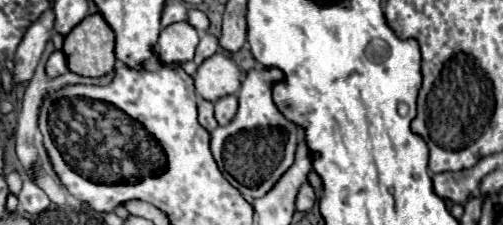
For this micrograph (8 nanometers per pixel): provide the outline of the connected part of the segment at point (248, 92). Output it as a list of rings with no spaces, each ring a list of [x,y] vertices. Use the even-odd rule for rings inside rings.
[[[253,69],[247,73],[239,91],[239,111],[225,127],[217,127],[211,133],[211,153],[223,173],[223,177],[251,203],[269,193],[283,173],[295,161],[295,149],[299,129],[291,121],[285,121],[281,111],[271,99],[273,81],[281,79],[279,69]]]

